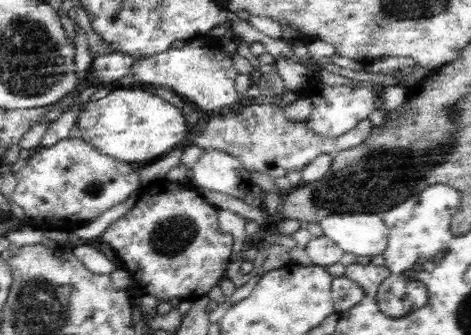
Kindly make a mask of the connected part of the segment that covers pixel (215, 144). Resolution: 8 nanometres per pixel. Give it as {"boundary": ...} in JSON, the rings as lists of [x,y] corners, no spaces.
{"boundary":[[[272,103],[253,104],[212,115],[203,126],[205,129],[195,134],[193,145],[203,149],[222,150],[236,157],[252,174],[266,174],[274,179],[285,176],[288,171],[301,172],[307,164],[320,155],[330,154],[334,158],[346,149],[357,147],[368,138],[373,126],[370,119],[364,119],[343,136],[329,140],[309,134],[305,130],[305,121],[286,118],[284,110],[272,108]]]}

